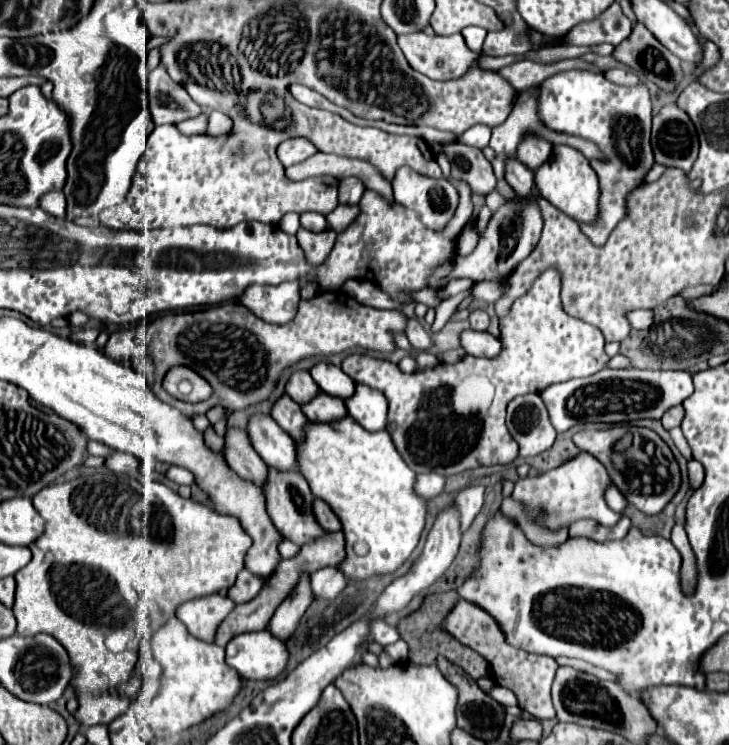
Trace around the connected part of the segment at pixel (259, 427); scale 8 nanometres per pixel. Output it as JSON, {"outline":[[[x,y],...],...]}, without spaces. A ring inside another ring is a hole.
{"outline":[[[254,415],[248,425],[248,435],[252,447],[268,467],[274,467],[278,471],[298,469],[296,443],[292,443],[292,437],[284,429],[280,429],[272,417]]]}

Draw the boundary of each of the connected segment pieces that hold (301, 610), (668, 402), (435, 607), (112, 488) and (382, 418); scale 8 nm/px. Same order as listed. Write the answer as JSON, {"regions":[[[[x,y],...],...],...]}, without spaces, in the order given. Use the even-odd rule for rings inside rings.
{"regions":[[[[302,575],[294,591],[278,605],[274,617],[270,619],[268,631],[280,641],[290,639],[300,627],[300,619],[310,607],[310,603],[312,603],[312,591],[308,591],[308,575]]],[[[604,369],[596,375],[556,383],[540,393],[558,433],[582,423],[628,423],[636,419],[662,419],[662,415],[680,405],[694,391],[692,373],[676,371],[642,371],[642,369]]],[[[448,591],[448,593],[434,593],[434,595],[428,595],[422,603],[422,607],[412,613],[410,617],[402,619],[400,625],[398,625],[398,631],[400,631],[400,637],[408,643],[410,647],[410,661],[416,663],[416,665],[434,665],[436,659],[442,655],[446,657],[448,661],[456,663],[458,667],[462,667],[472,679],[480,679],[480,677],[492,677],[490,675],[490,667],[488,663],[484,661],[484,657],[476,655],[474,649],[458,643],[458,639],[454,639],[448,631],[442,629],[444,625],[444,619],[448,617],[448,613],[452,611],[452,607],[458,603],[458,593],[456,591]]],[[[96,473],[76,477],[66,483],[44,487],[32,501],[34,507],[40,505],[46,531],[36,545],[30,545],[32,561],[16,575],[16,601],[12,607],[18,621],[16,633],[22,637],[34,637],[38,633],[52,635],[68,651],[70,665],[76,671],[70,681],[78,697],[78,711],[74,717],[82,725],[110,723],[130,706],[116,687],[132,677],[144,631],[160,629],[168,619],[176,617],[176,609],[184,601],[214,595],[222,585],[234,585],[236,575],[244,569],[244,557],[252,539],[236,517],[220,515],[192,499],[184,499],[158,481],[146,487],[128,475]],[[118,627],[132,627],[136,637],[128,643],[124,653],[110,653],[104,639]]],[[[358,385],[352,399],[344,401],[348,407],[348,415],[360,423],[366,431],[382,431],[388,423],[388,401],[386,397],[372,389]]]]}

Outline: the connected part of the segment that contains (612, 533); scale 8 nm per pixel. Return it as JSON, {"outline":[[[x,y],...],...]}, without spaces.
{"outline":[[[622,515],[620,523],[616,527],[600,527],[596,523],[592,523],[590,519],[582,519],[580,523],[574,523],[570,527],[570,539],[586,537],[586,539],[592,539],[592,541],[598,541],[598,543],[616,541],[616,539],[624,539],[626,533],[630,531],[630,527],[632,527],[632,521],[626,515]]]}

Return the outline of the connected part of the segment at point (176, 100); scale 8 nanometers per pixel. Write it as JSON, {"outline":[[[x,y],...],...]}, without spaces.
{"outline":[[[158,67],[148,77],[148,93],[150,93],[150,111],[154,113],[154,123],[180,123],[184,119],[196,117],[202,113],[200,105],[192,101],[186,89],[172,81],[170,75]]]}

